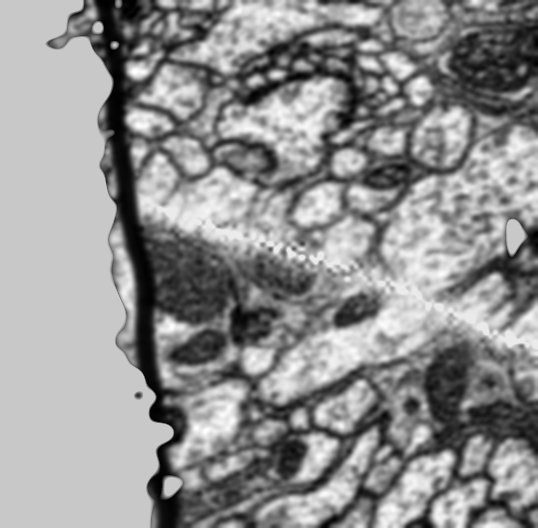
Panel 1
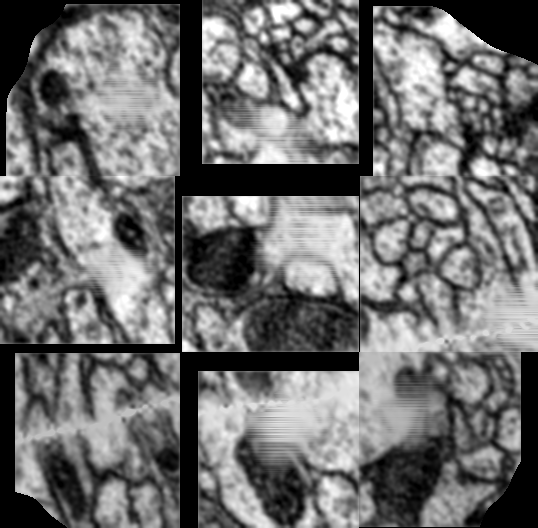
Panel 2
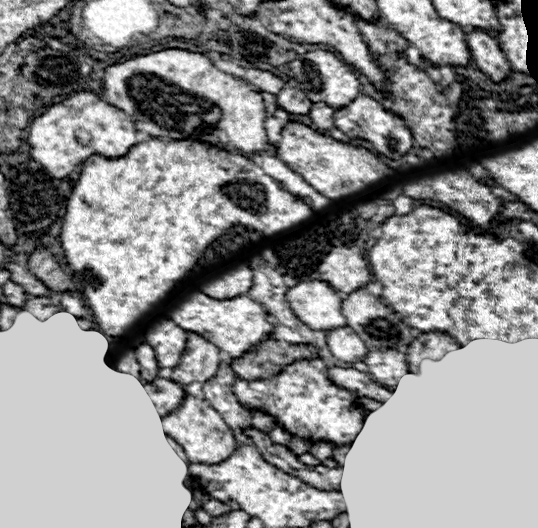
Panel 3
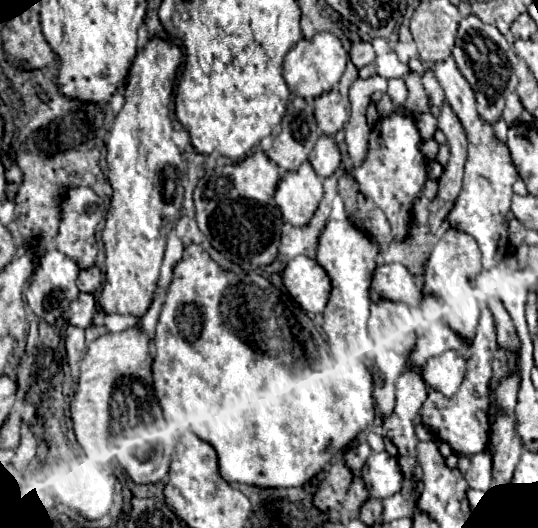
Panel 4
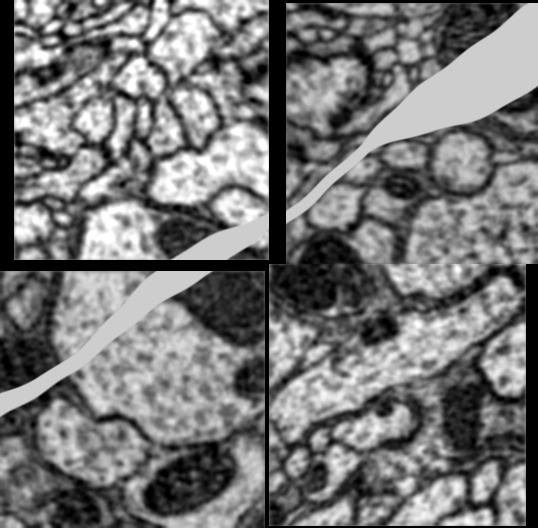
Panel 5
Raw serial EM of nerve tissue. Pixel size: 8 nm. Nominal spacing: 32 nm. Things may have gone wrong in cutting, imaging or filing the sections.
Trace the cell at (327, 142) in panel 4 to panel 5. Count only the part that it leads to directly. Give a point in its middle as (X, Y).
(359, 171)

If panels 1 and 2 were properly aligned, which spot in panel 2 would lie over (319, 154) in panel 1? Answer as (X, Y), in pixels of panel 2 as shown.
(299, 126)

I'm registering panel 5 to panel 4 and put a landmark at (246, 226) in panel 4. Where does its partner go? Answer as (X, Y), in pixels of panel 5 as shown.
(303, 265)

